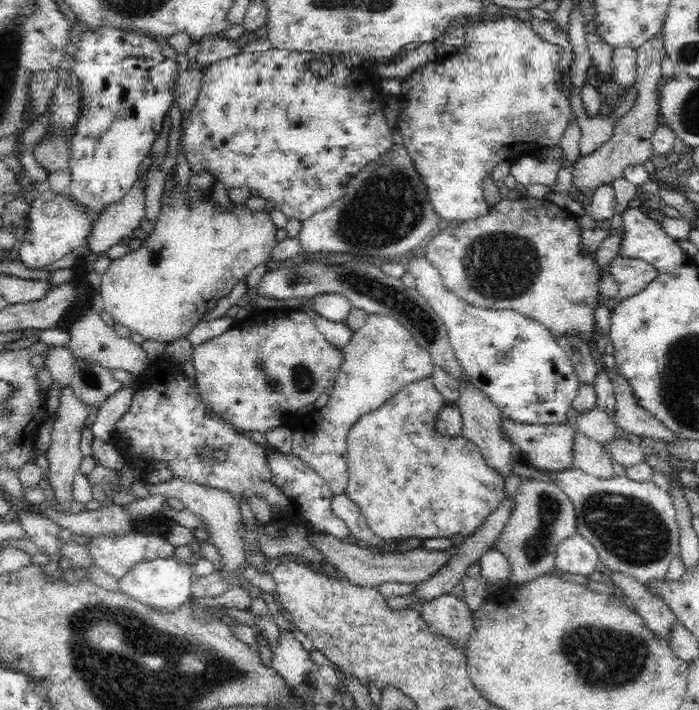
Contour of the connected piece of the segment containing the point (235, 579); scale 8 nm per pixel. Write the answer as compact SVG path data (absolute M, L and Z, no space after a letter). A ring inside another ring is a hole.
M172 479L169 482L148 485L150 494L154 496L162 496L166 502L175 498L182 502L185 510L201 518L201 527L208 533L210 544L218 551L220 556L220 567L217 568L217 573L222 580L227 582L228 589L242 588L242 568L246 562L245 540L241 532L240 524L240 507L237 502L231 497L231 494L216 490L215 488L206 488L202 485L194 485L194 483L186 483L180 479Z

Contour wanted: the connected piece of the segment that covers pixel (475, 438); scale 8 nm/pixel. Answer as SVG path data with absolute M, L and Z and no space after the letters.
M470 381L460 384L461 397L454 402L458 406L462 419L463 428L461 436L468 440L468 443L476 445L480 455L483 456L484 463L498 475L504 479L504 482L512 475L513 459L515 459L514 448L504 439L505 430L503 430L503 418L500 415L496 405L494 405L488 397Z

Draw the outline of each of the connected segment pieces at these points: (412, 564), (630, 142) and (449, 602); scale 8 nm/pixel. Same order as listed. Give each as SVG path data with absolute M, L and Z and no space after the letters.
M308 531L307 537L318 551L330 562L341 576L345 576L352 586L360 588L374 588L383 582L416 584L434 576L442 566L446 566L452 556L457 552L457 547L450 546L448 550L426 552L420 548L404 553L379 554L371 552L370 548L359 548L354 542L340 541L336 538Z
M661 34L638 48L636 52L638 68L638 77L634 84L638 88L636 100L629 112L618 120L617 127L613 128L612 138L606 144L602 144L596 152L581 156L573 164L571 187L578 194L595 192L604 184L611 185L614 180L623 176L626 166L636 164L644 166L648 160L653 160L652 134L660 123L658 80L662 77L661 63L667 54Z
M454 593L442 594L418 609L423 623L434 636L443 636L450 648L468 651L468 642L475 628L472 609Z

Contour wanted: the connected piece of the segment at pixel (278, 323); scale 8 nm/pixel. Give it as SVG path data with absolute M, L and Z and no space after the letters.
M296 308L253 311L252 314L241 319L232 329L228 329L228 332L212 337L210 340L205 340L202 344L193 347L191 357L195 370L195 383L198 385L198 389L200 389L200 397L203 398L203 402L207 402L211 406L211 412L228 420L237 430L247 433L254 431L262 433L262 435L268 433L270 430L285 426L285 418L289 415L306 412L307 406L314 405L322 394L327 394L330 397L338 378L338 372L340 372L342 364L344 364L343 349L328 342L328 339L326 339L314 324L312 317L306 311Z

